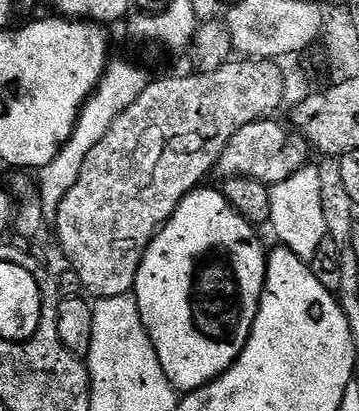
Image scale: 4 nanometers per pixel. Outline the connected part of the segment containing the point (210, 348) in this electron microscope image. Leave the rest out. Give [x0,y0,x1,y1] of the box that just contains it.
[132,187,268,394]

